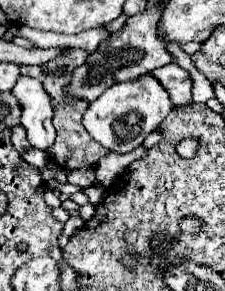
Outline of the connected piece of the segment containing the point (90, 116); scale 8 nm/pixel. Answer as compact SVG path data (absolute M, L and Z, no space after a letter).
M146 74L132 82L122 82L110 86L98 100L94 100L84 114L84 128L88 134L100 142L106 150L126 154L132 152L144 138L162 124L162 120L174 110L174 104L168 92L154 80L154 76Z

